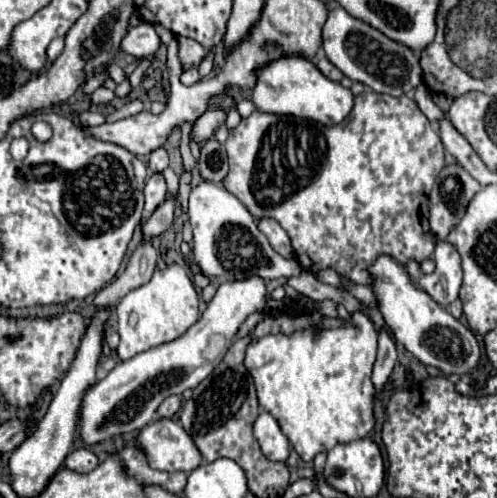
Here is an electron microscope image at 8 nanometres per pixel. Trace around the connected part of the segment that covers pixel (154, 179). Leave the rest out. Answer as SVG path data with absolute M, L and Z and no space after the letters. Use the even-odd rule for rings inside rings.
M154 173L146 181L144 195L146 195L146 213L152 213L156 209L156 205L160 205L160 201L164 201L164 197L168 197L168 187L166 187L162 173Z

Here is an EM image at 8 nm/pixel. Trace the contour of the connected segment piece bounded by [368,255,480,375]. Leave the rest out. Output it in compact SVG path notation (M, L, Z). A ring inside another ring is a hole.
M380 255L368 267L368 275L372 279L370 289L388 329L392 331L394 339L406 347L406 351L418 357L424 365L438 367L448 375L464 375L478 365L480 347L474 333L454 319L446 309L442 309L426 291L418 289L406 271L406 265L400 265L394 257Z

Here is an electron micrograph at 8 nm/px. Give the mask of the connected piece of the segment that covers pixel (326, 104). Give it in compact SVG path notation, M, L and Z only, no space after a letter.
M284 57L278 59L264 69L258 71L258 83L252 91L252 101L264 113L276 115L294 115L300 119L320 121L322 125L338 125L342 123L354 107L354 95L350 89L340 83L330 81L320 73L316 65L312 65L304 57Z

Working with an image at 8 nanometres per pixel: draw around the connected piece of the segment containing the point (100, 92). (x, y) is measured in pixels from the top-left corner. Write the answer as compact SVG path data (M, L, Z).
M102 85L102 87L98 87L98 89L92 93L92 103L96 103L96 105L98 105L98 103L110 103L114 97L116 97L114 91L110 91L108 87Z

